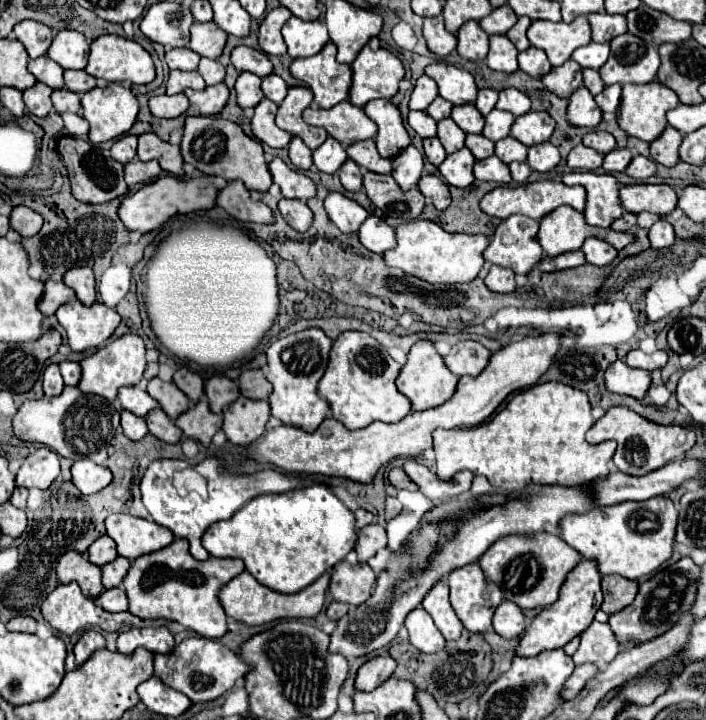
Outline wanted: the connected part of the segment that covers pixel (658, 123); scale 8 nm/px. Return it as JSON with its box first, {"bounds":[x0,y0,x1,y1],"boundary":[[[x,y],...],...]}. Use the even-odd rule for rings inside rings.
{"bounds":[618,81,678,143],"boundary":[[[652,81],[646,85],[624,85],[622,87],[622,101],[620,101],[620,115],[618,115],[618,125],[622,131],[626,131],[628,135],[642,139],[646,143],[652,143],[654,139],[658,139],[662,135],[662,131],[668,127],[666,121],[666,113],[674,107],[678,107],[678,97],[672,89],[668,89],[666,85],[662,85],[660,81]]]}

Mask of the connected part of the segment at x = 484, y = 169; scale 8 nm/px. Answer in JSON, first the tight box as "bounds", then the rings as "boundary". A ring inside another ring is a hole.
{"bounds":[474,155,512,185],"boundary":[[[492,155],[488,159],[482,159],[482,161],[476,161],[474,175],[480,181],[496,181],[496,183],[502,183],[502,185],[512,181],[508,165],[502,163],[496,155]]]}

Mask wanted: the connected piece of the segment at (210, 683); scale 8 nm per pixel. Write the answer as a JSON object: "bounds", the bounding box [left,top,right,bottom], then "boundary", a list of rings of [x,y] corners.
{"bounds":[154,637,250,703],"boundary":[[[190,637],[184,639],[176,649],[168,655],[154,655],[154,675],[160,677],[168,687],[182,691],[194,703],[212,701],[230,691],[238,679],[244,679],[250,671],[250,665],[242,661],[234,651],[230,651],[220,641],[212,641],[206,637]]]}

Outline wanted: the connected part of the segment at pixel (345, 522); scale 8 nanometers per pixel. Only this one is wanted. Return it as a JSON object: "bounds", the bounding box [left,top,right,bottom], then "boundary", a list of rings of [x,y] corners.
{"bounds":[202,485,356,593],"boundary":[[[310,485],[308,489],[288,491],[280,495],[260,495],[254,501],[248,501],[232,519],[218,521],[206,529],[202,535],[202,545],[212,557],[236,557],[242,559],[246,571],[256,577],[258,583],[266,585],[278,593],[298,593],[310,583],[314,583],[322,573],[330,571],[336,563],[340,563],[350,549],[354,549],[356,541],[356,521],[352,511],[334,497],[324,485]]]}

